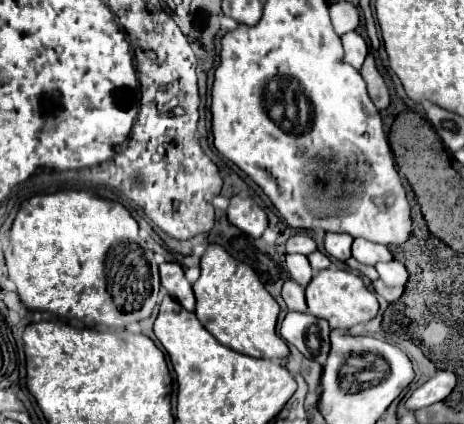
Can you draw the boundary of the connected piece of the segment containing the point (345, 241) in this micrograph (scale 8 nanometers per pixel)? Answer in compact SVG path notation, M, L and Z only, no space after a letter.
M326 233L326 239L324 239L324 247L326 251L340 259L340 261L346 261L350 257L350 247L352 247L352 235L346 235L346 233Z

